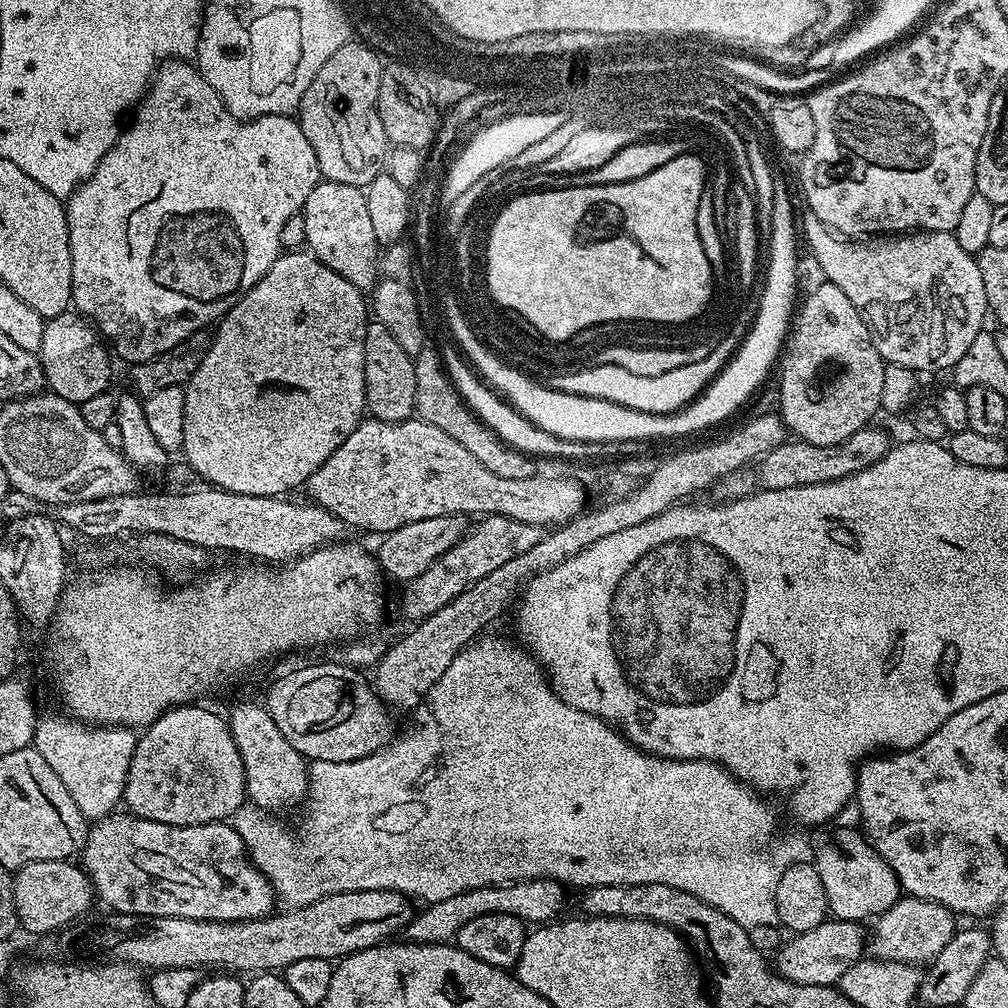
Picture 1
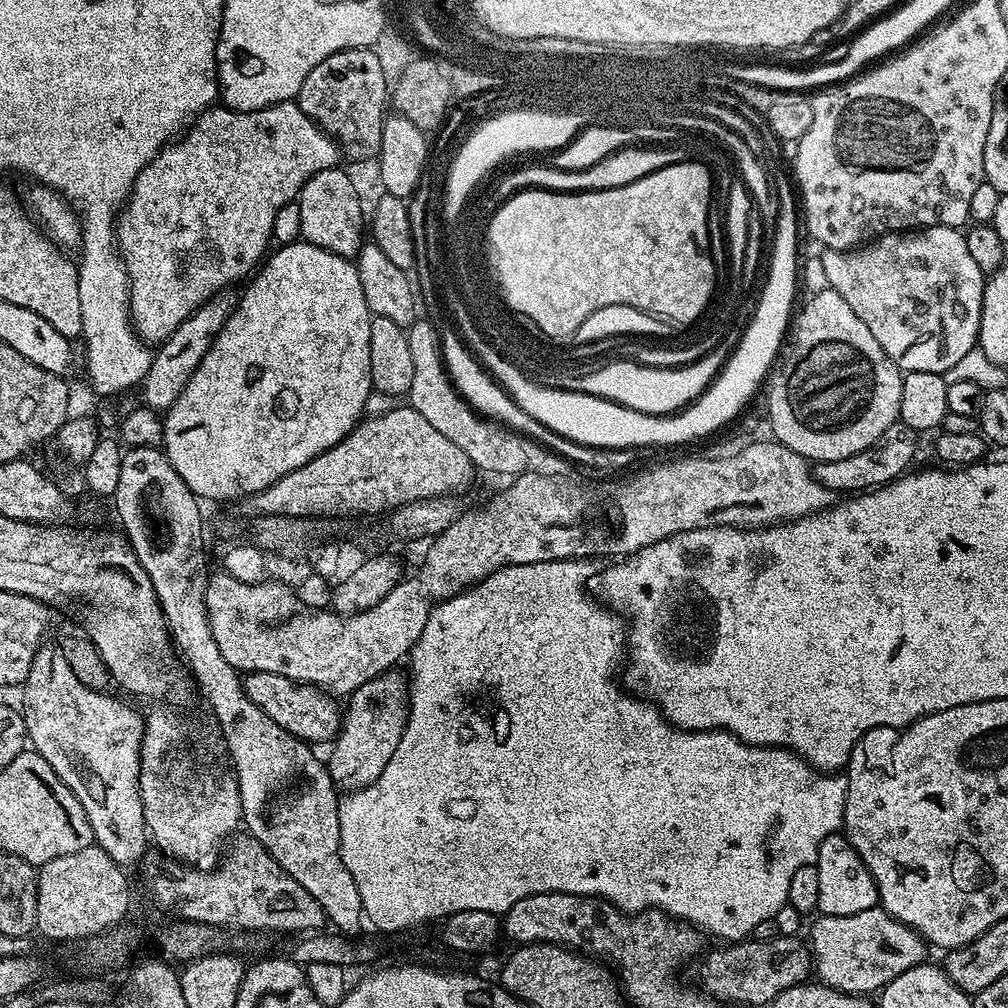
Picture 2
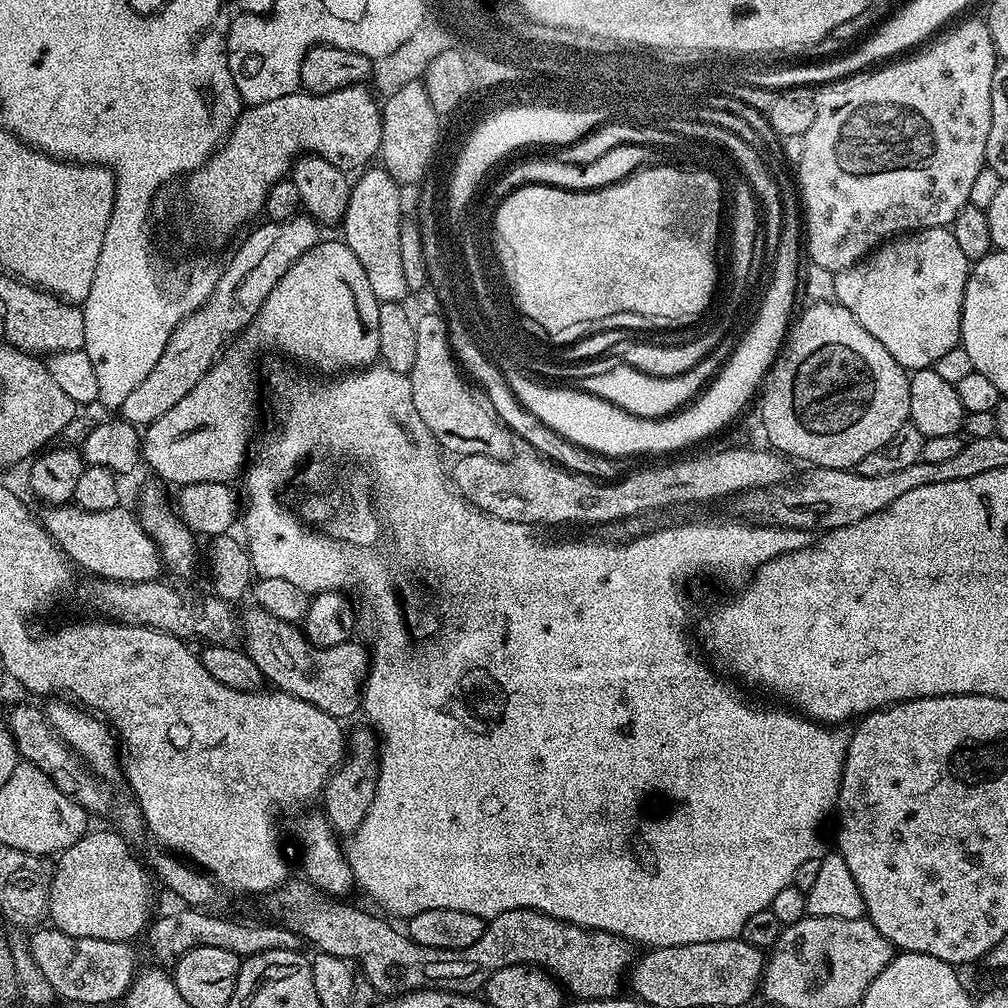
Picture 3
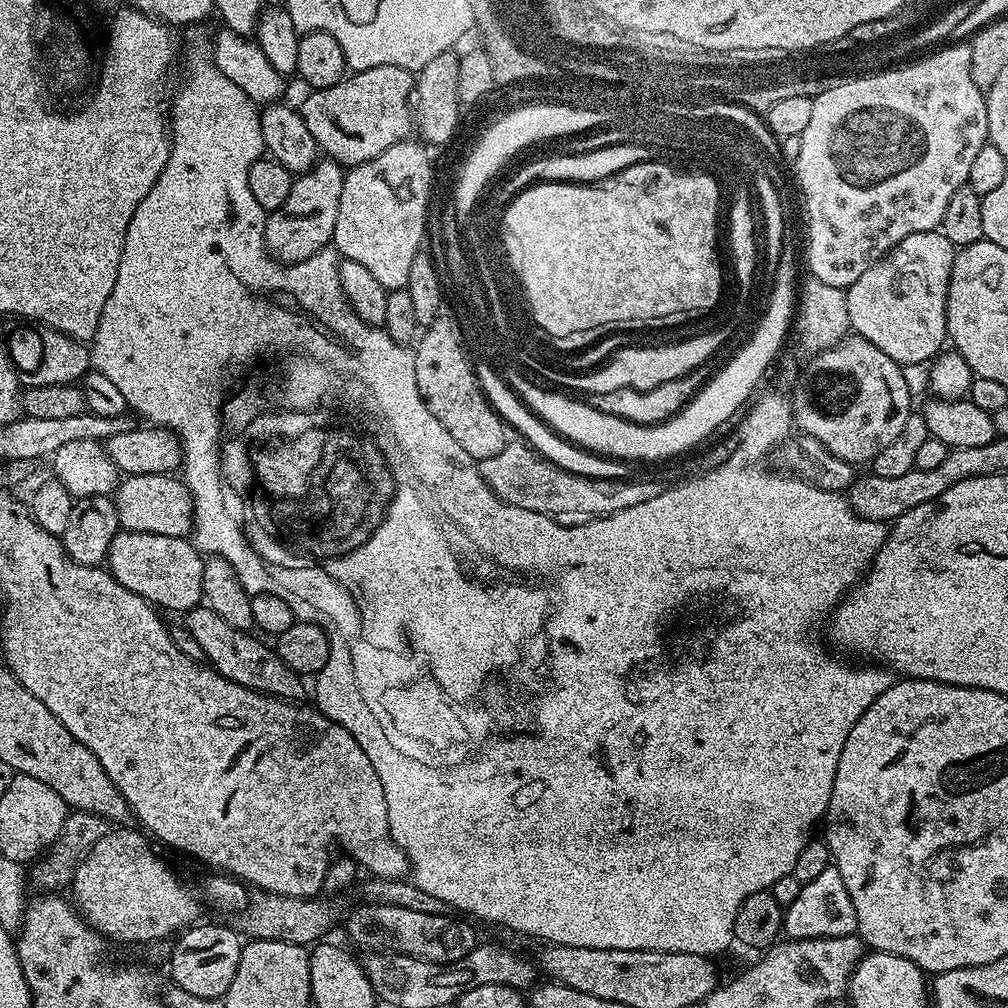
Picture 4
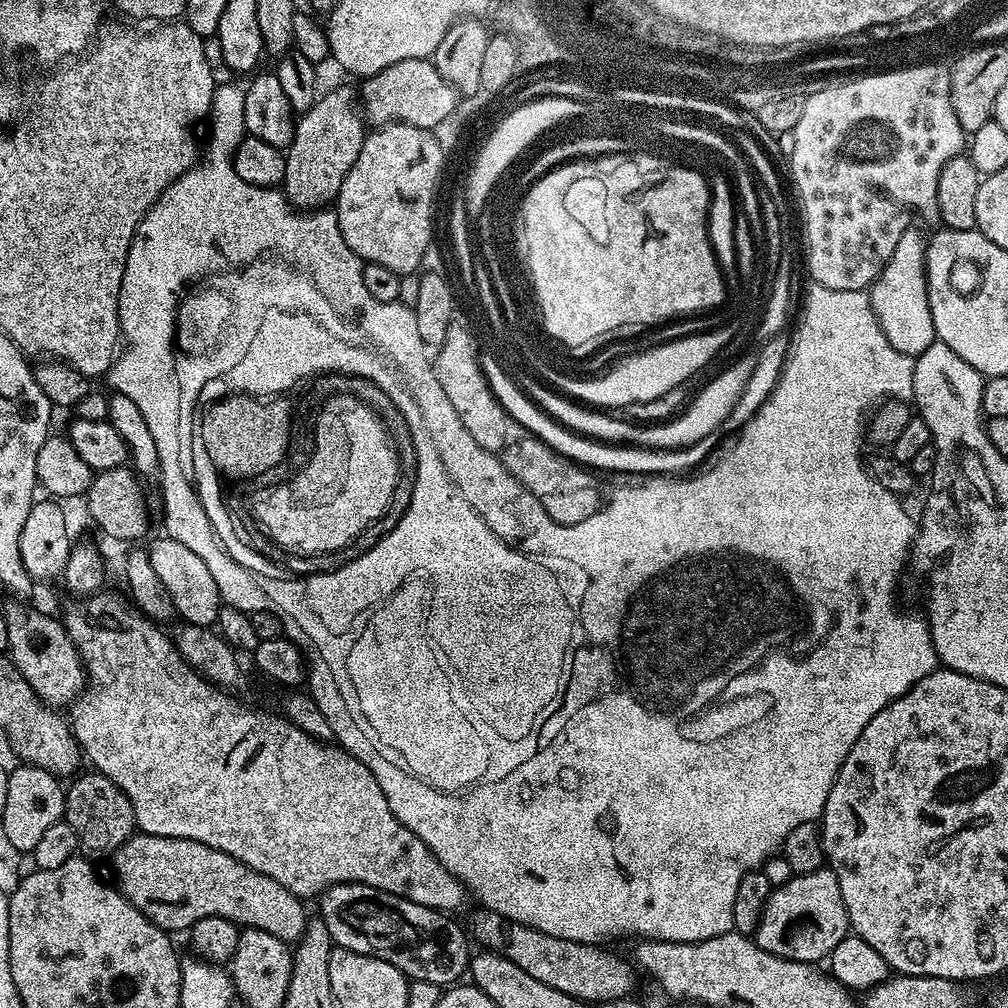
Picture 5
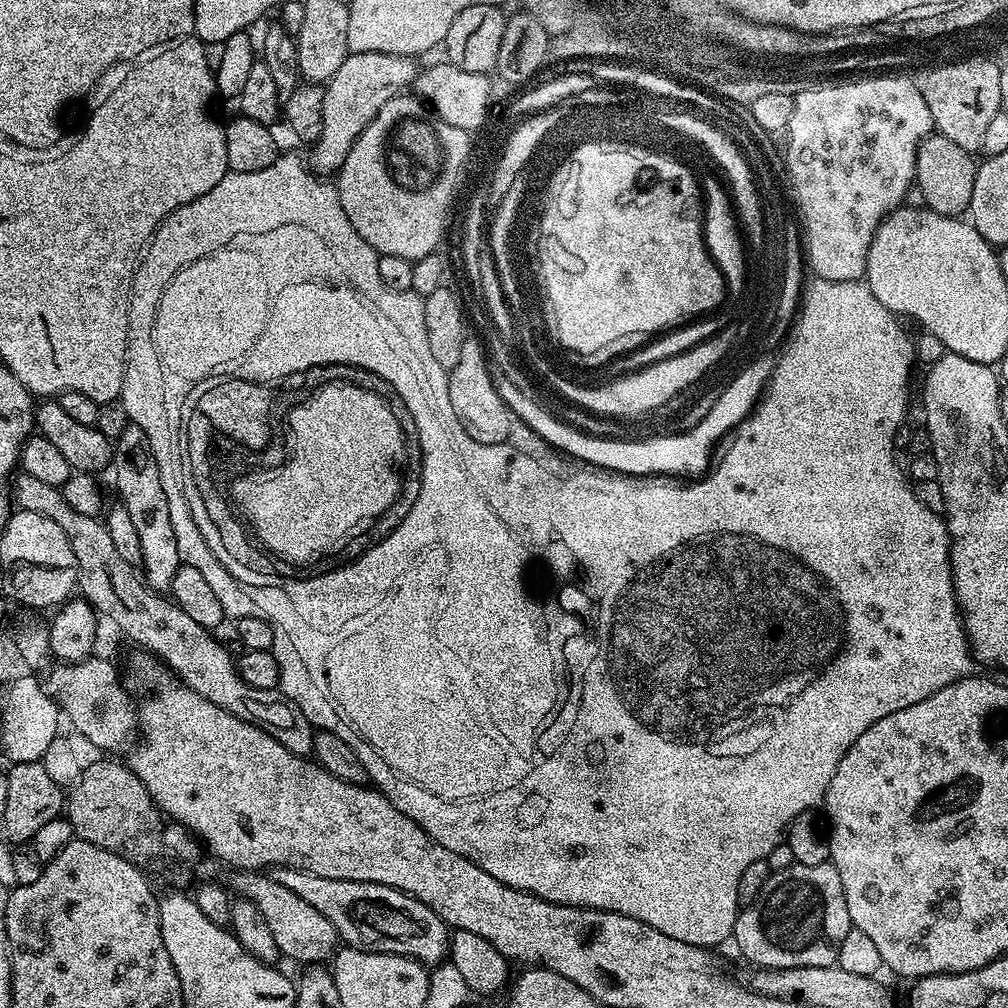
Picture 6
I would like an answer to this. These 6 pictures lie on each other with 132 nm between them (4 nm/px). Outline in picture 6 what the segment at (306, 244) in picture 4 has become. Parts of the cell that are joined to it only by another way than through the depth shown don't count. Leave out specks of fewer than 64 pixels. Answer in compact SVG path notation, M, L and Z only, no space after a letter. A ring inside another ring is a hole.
M349 52L342 66L323 85L322 134L311 145L312 153L306 160L313 172L321 178L339 173L346 162L346 154L354 142L370 126L372 116L386 106L394 97L407 93L418 75L417 61L410 56L378 54L377 52Z

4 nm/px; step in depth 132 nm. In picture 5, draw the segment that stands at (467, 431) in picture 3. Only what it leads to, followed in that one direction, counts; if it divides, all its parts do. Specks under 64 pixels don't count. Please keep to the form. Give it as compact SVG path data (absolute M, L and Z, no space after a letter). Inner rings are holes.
M453 322L446 332L446 342L442 342L442 346L435 349L434 367L438 386L442 386L446 398L450 398L450 406L454 406L458 418L462 418L462 426L466 426L470 438L474 438L474 442L478 442L482 450L500 454L510 443L510 417L507 410L499 404L486 380L486 374L480 365L481 353L477 340L469 338L468 332L460 323Z

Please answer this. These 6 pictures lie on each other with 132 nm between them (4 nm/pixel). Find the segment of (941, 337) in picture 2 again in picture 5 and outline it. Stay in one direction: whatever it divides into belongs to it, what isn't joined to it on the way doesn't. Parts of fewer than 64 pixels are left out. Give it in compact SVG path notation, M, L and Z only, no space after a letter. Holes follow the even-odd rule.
M907 228L902 238L898 238L894 254L880 271L880 277L870 285L872 312L878 318L878 326L882 326L882 334L886 334L894 350L913 358L920 356L926 346L936 339L934 318L928 302L928 279L924 270L926 236L918 228Z

